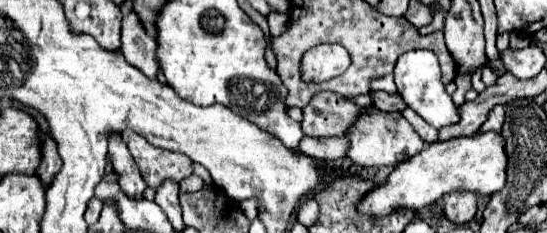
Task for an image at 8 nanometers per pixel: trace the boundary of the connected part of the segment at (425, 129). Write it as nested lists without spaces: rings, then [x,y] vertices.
[[[406,107],[404,111],[402,111],[402,115],[408,119],[408,123],[416,129],[416,133],[426,141],[426,143],[434,143],[436,139],[438,139],[438,129],[434,129],[434,127],[430,127],[416,111],[412,111],[410,107]]]

